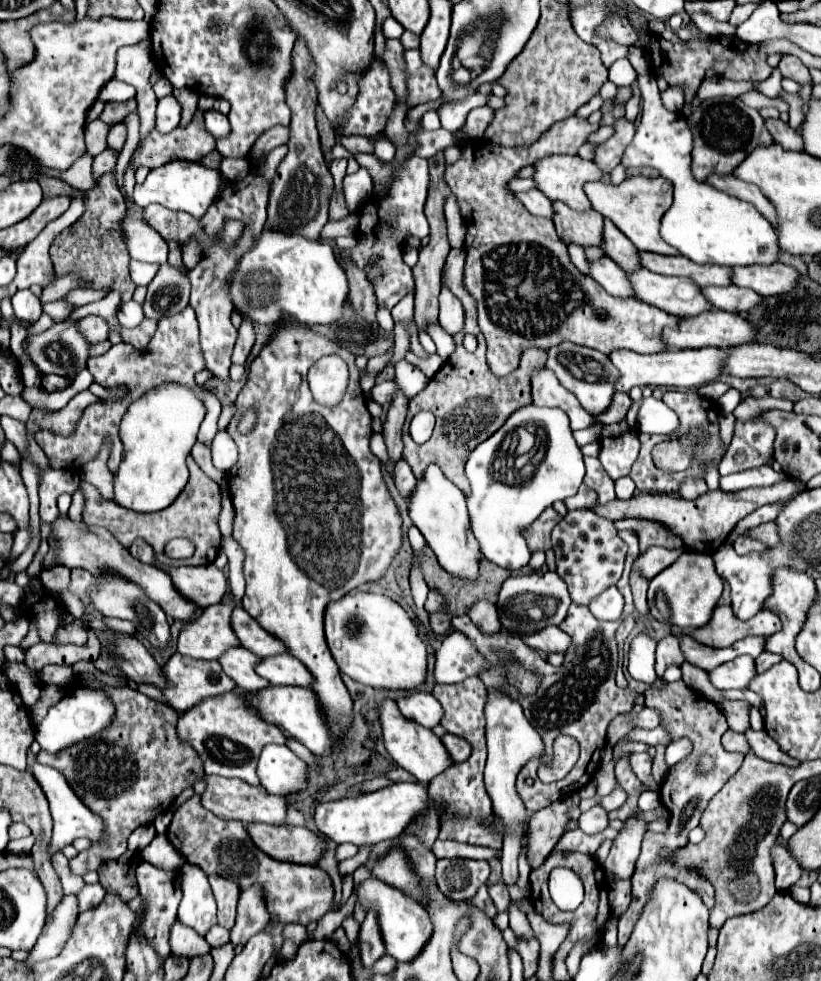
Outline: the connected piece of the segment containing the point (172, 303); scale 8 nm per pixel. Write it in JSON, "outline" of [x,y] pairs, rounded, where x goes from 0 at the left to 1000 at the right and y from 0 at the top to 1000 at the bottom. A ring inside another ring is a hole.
{"outline":[[[206,267],[194,271],[194,277],[179,292],[179,324],[196,326],[216,320],[230,310],[230,275],[213,273]]]}

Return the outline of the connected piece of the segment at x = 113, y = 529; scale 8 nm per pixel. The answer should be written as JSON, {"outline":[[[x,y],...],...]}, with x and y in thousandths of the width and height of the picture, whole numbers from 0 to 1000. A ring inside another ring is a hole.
{"outline":[[[230,465],[228,475],[230,475],[233,485],[230,485],[225,499],[218,504],[218,508],[206,518],[201,518],[191,524],[167,524],[162,520],[155,520],[155,518],[145,516],[140,510],[125,508],[113,493],[99,491],[96,499],[104,506],[101,530],[106,534],[118,534],[118,536],[130,538],[145,552],[147,552],[147,548],[157,548],[155,552],[160,552],[162,548],[177,548],[184,555],[186,563],[191,565],[189,571],[203,579],[208,579],[208,577],[247,577],[247,575],[259,573],[269,559],[269,544],[267,544],[267,536],[264,536],[264,528],[269,522],[269,497],[264,491],[259,491],[255,485],[250,485],[250,481],[238,473],[238,469],[233,465]],[[211,548],[233,550],[238,555],[238,565],[230,571],[203,569],[199,559]]]}

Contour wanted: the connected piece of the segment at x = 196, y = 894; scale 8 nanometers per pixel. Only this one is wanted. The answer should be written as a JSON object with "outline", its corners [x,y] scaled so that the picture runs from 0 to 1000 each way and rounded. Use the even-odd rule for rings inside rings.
{"outline":[[[225,879],[223,891],[223,917],[218,922],[218,940],[235,946],[242,954],[250,954],[264,942],[264,924],[245,885]]]}

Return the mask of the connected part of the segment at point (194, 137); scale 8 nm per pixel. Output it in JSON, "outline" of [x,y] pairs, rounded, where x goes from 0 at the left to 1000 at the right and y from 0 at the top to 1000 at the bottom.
{"outline":[[[240,110],[233,124],[223,130],[208,133],[206,137],[196,137],[189,130],[174,141],[160,161],[162,169],[181,169],[191,171],[206,163],[245,163],[255,155],[262,153],[259,139],[247,128],[247,112]]]}

